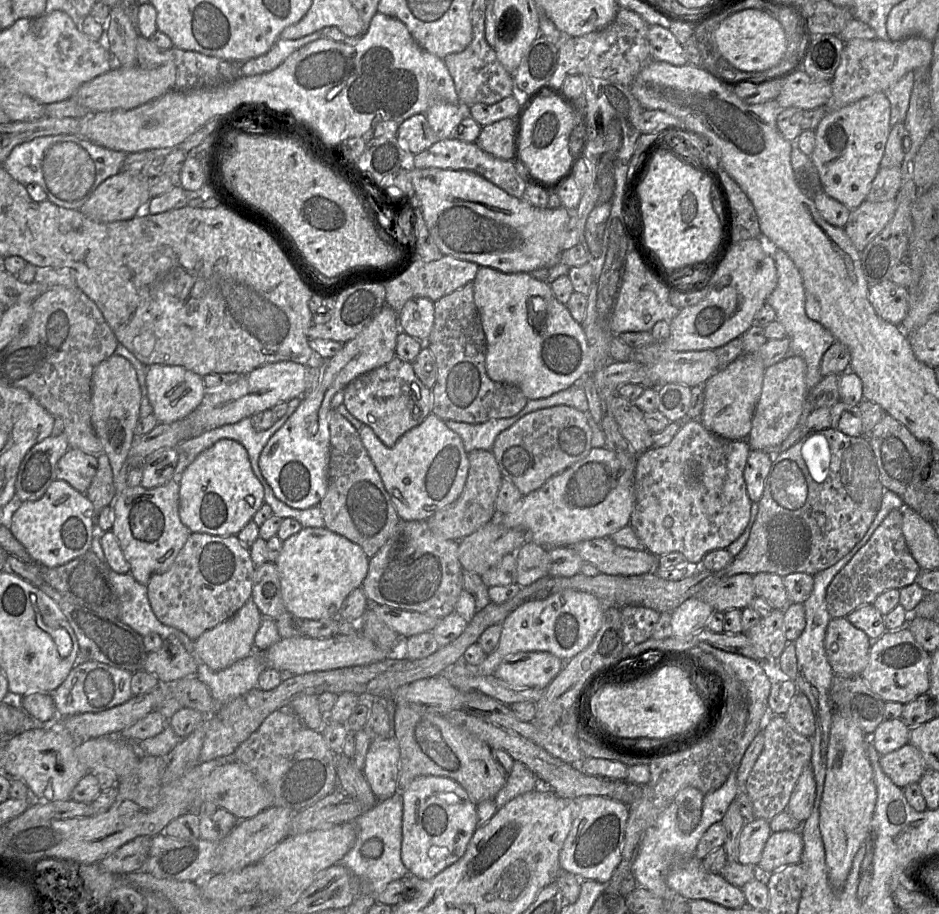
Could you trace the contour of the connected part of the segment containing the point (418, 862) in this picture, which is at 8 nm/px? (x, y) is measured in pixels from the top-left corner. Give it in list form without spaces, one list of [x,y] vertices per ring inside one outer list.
[[[420,776],[400,791],[403,803],[401,859],[409,873],[431,879],[457,862],[477,829],[477,805],[455,780]]]

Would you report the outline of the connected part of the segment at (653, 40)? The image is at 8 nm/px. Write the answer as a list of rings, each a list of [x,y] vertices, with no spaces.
[[[650,25],[648,28],[651,59],[664,61],[674,66],[688,64],[683,45],[667,28],[660,25]]]

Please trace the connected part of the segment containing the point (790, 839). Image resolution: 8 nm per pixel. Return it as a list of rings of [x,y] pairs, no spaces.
[[[800,830],[772,832],[756,869],[761,876],[768,876],[787,865],[800,863],[802,852],[803,839]]]

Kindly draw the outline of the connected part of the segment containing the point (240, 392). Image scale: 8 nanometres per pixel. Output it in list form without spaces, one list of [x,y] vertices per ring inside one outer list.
[[[275,362],[247,374],[241,374],[234,383],[216,389],[206,389],[199,406],[185,418],[169,424],[158,424],[151,432],[136,436],[131,445],[130,455],[148,457],[164,448],[176,448],[180,443],[217,427],[233,424],[244,418],[250,418],[256,413],[271,410],[279,403],[289,402],[293,398],[302,398],[305,394],[305,391],[302,391],[305,384],[309,383],[309,390],[315,389],[321,374],[320,368],[309,368],[294,362]]]

